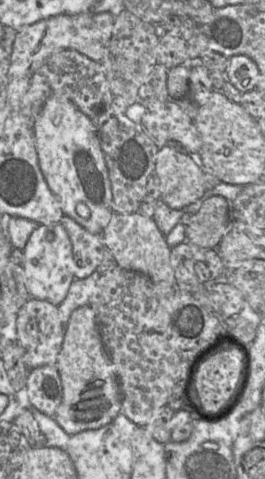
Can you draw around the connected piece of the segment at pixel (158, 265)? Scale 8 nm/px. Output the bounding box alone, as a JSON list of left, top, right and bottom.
[103,213,176,286]

